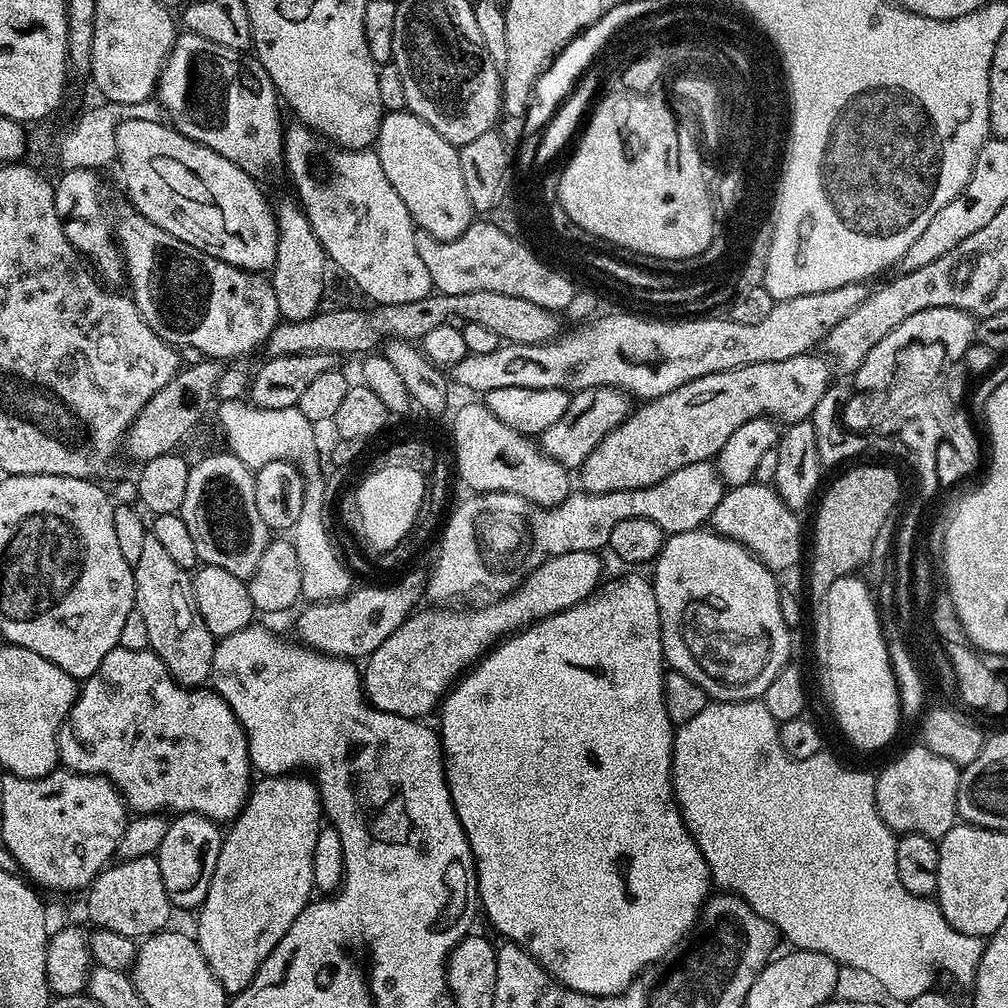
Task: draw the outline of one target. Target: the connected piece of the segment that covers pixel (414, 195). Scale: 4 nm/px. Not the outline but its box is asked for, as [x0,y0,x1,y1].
[374,110,474,240]

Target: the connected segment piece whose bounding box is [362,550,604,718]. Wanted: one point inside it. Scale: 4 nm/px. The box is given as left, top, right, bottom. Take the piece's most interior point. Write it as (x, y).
(410, 674)

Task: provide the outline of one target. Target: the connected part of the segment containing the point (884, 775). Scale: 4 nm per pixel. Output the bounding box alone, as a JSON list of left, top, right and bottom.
[875,746,961,841]

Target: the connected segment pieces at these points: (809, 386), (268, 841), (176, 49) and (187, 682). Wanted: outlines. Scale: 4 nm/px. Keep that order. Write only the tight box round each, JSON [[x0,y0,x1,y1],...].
[[578,355,834,492],[194,774,322,994],[154,31,286,177],[132,534,217,688]]

